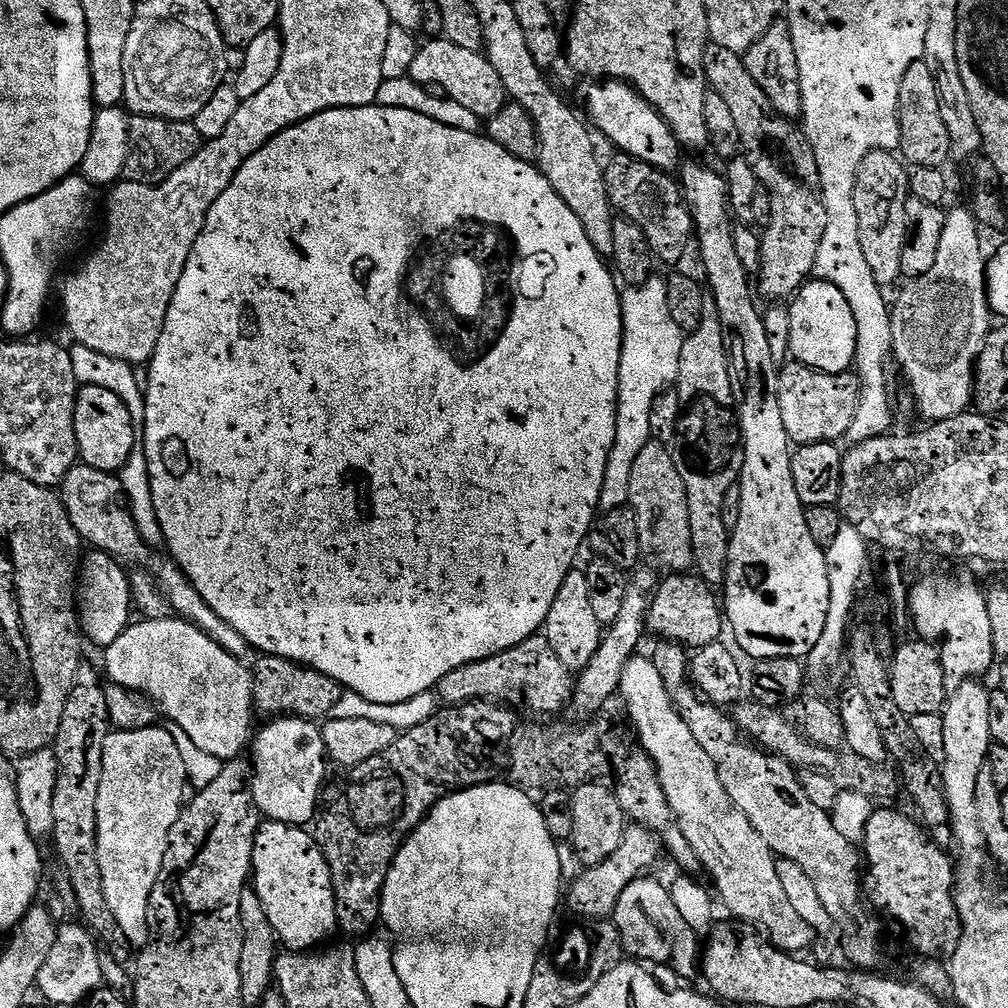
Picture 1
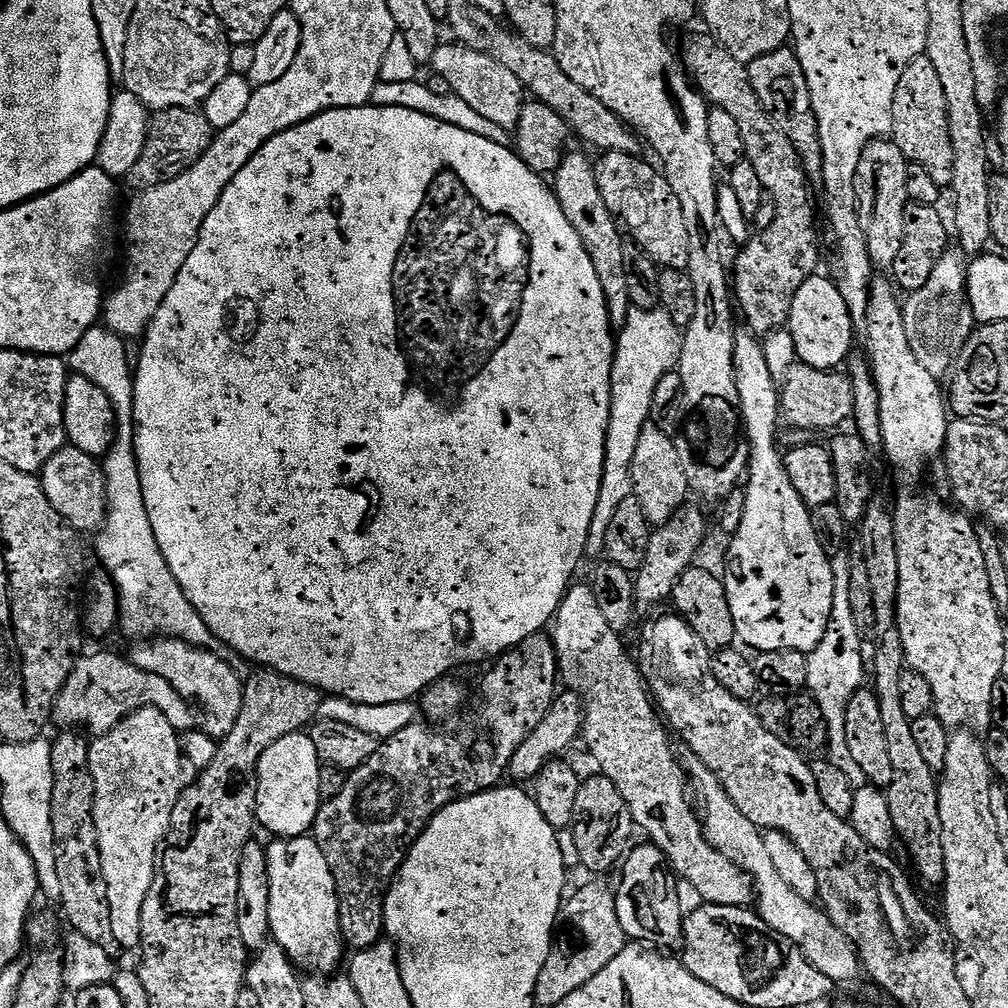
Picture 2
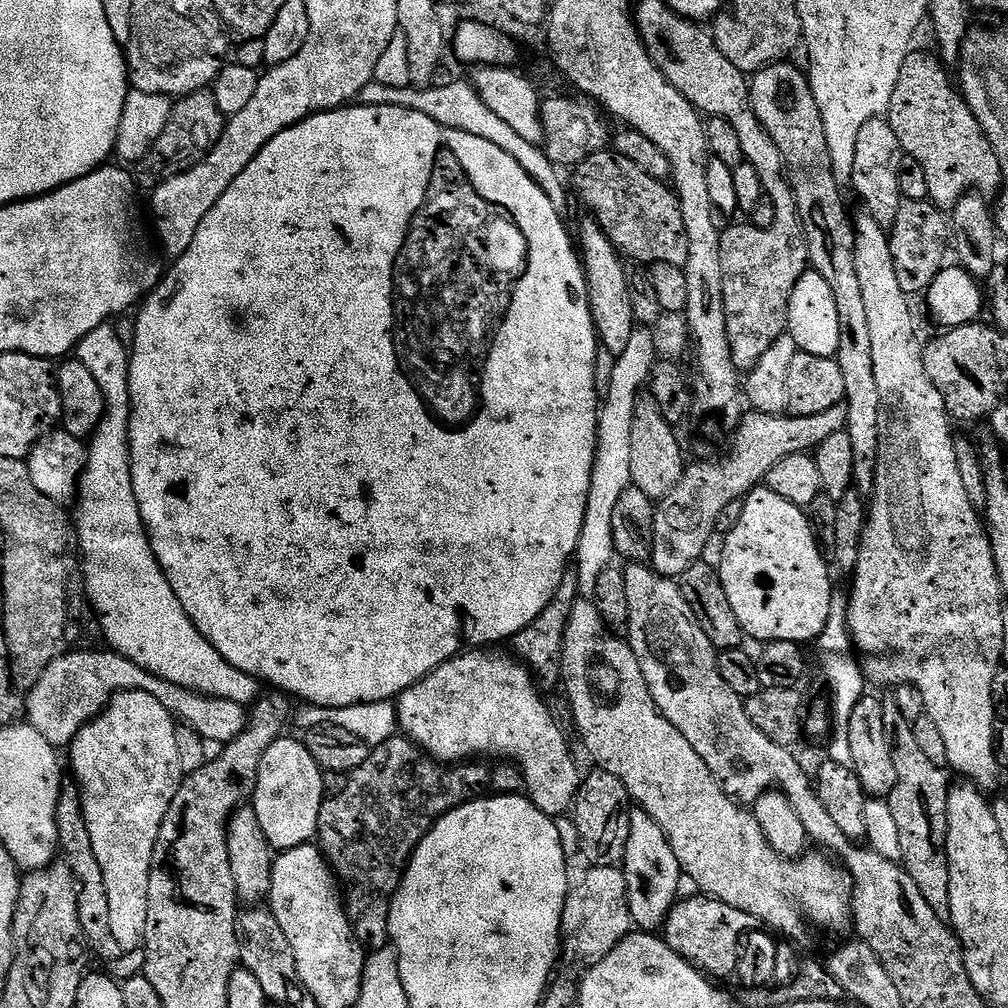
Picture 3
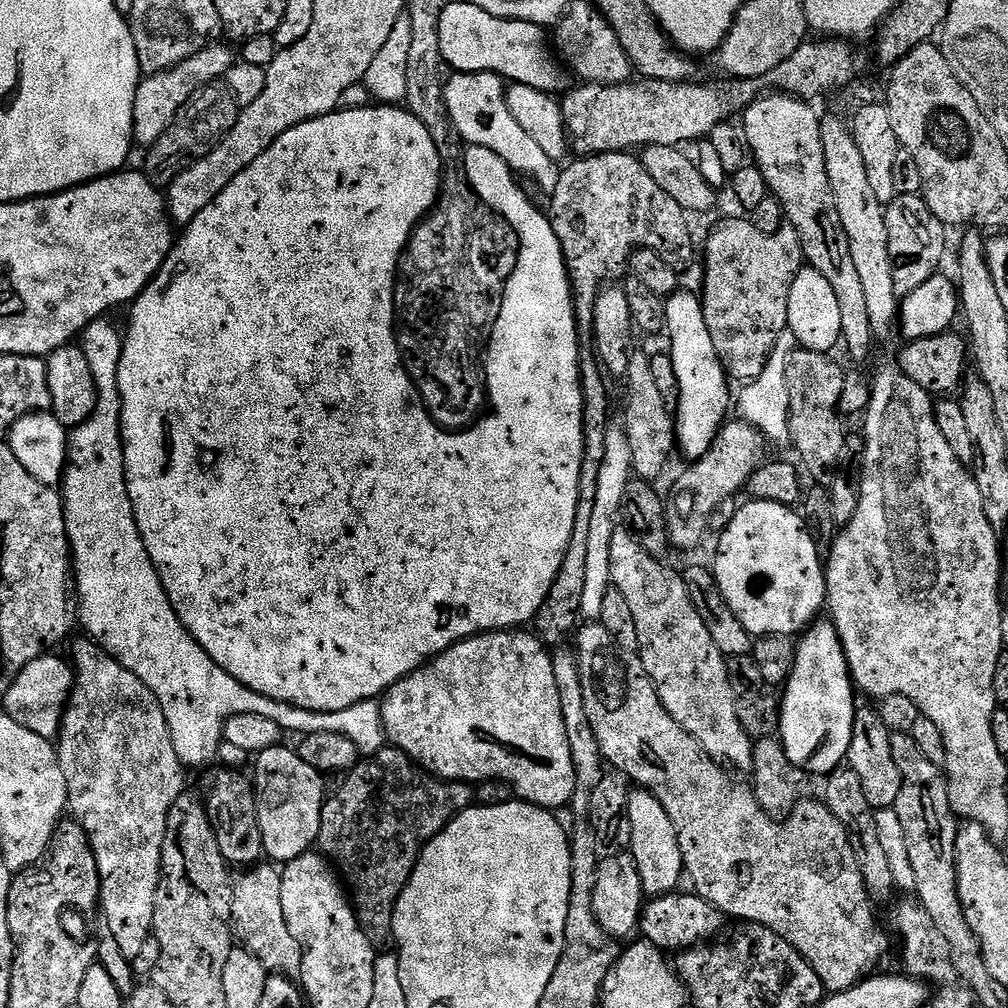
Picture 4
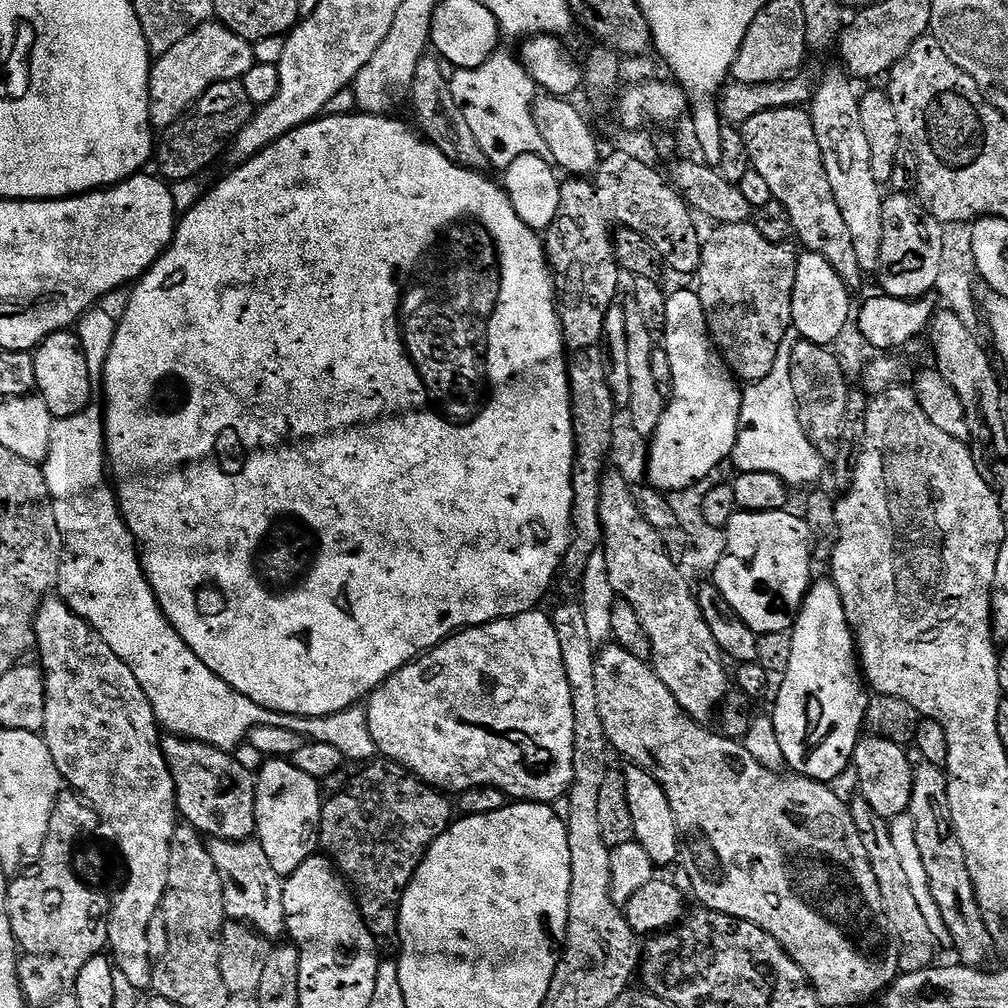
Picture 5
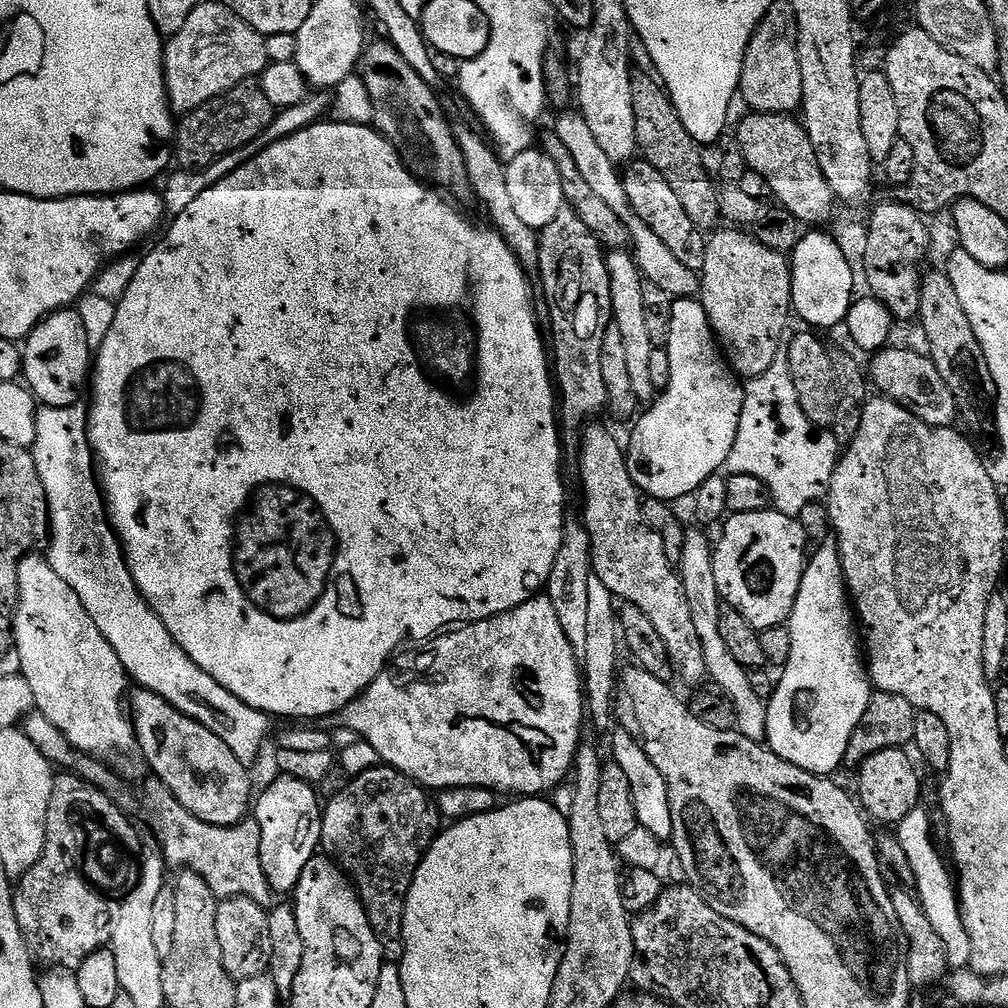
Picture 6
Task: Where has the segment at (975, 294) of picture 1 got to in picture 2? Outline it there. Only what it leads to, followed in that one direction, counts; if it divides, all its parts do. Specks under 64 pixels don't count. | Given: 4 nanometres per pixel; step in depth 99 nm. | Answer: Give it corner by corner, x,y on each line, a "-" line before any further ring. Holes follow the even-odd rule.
949,250
944,253
938,266
934,266
934,274
930,274
926,286
916,292
907,293
908,301
905,299
902,304
910,350
914,350
914,358
918,358
918,362
922,362
922,366
926,366
926,370
930,370
930,374
937,378
949,375
956,353
978,324
972,317
972,308
968,305
967,279
968,264
965,253

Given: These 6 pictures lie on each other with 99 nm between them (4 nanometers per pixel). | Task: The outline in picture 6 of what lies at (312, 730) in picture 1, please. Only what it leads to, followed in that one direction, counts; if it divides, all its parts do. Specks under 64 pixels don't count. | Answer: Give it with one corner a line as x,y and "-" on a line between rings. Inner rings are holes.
277,775
277,780
257,795
254,800
254,818
262,830
260,853
262,854
262,870
266,870
266,882
270,882
273,893
295,893
298,882
302,878
302,870
306,870
306,862
310,862
317,855
320,848
320,835
322,834
322,800
313,785
302,782
298,778

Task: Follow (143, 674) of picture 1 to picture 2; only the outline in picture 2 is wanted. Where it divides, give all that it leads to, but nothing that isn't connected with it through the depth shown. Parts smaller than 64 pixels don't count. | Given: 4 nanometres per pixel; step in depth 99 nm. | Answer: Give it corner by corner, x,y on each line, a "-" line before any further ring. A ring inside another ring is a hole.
155,637
137,644
139,645
130,653
132,663
148,673
166,678
180,694
196,703
202,712
204,710
206,714
204,716
203,712
202,722
206,732
221,740
234,728
238,715
241,714
244,697
244,680
237,669
218,658
215,652
196,648
184,640

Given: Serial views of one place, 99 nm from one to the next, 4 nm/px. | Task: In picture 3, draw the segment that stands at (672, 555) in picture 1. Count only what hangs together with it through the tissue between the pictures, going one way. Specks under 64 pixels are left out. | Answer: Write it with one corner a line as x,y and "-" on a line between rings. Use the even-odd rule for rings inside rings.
650,394
641,395
634,408
634,426
630,429
630,478
632,487
642,490
642,494
649,496
653,502
664,500
666,494
670,494
670,490
678,486
686,467
686,459
684,460
684,452
680,449
680,440
676,437
676,432
677,429
670,422
666,422
666,418
662,418
658,402
654,402

